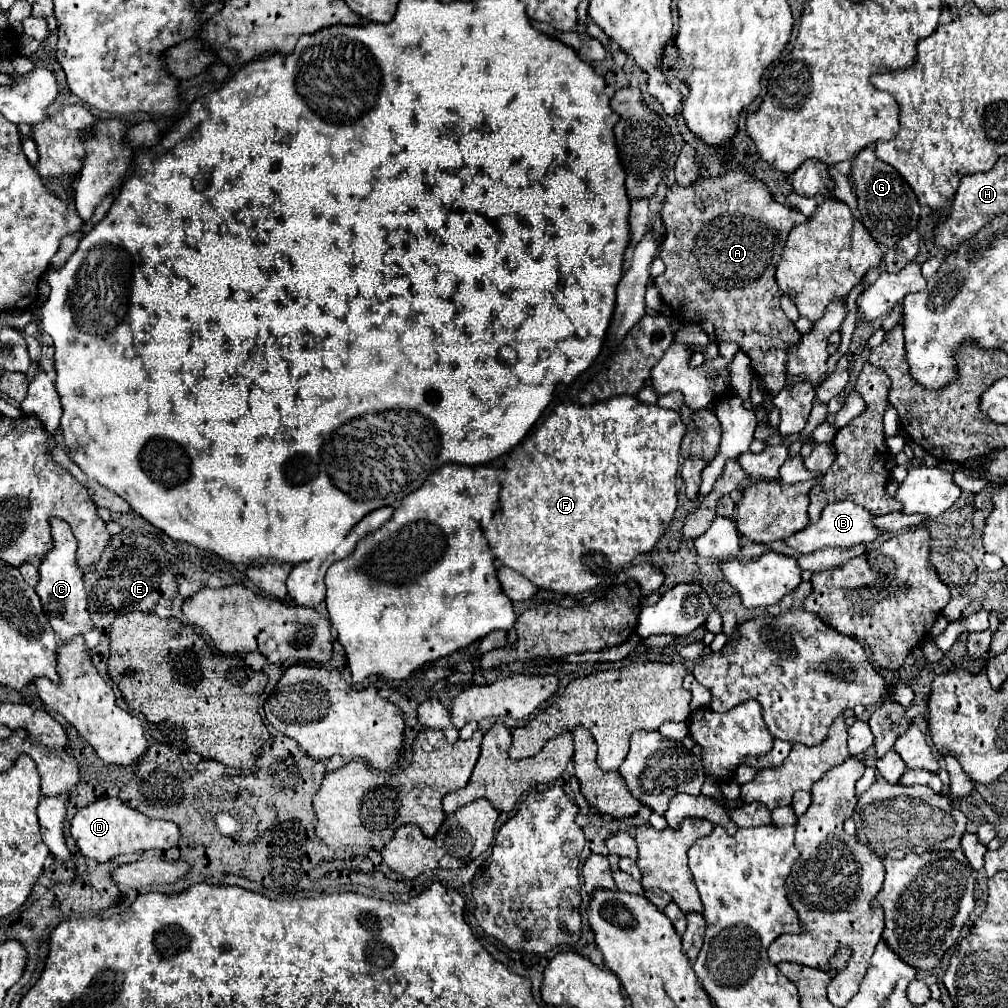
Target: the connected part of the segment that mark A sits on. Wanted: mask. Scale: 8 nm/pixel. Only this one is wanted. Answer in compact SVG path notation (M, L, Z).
M729 171L717 179L699 177L687 187L669 187L661 215L667 233L659 255L667 271L655 277L655 287L659 289L663 303L683 325L711 319L715 325L715 341L739 343L741 351L749 355L755 373L761 375L767 391L777 395L785 387L787 353L793 345L799 343L801 335L781 309L779 299L783 293L777 287L775 269L787 243L789 231L795 225L805 223L807 217L797 209L777 203L765 183L753 179L745 171Z

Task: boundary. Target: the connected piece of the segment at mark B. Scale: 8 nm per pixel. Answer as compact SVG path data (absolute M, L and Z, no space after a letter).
M853 501L831 503L823 509L823 515L817 523L807 525L797 535L791 535L789 539L785 539L785 543L799 553L811 553L811 551L817 551L817 549L823 549L823 547L845 547L845 549L849 549L849 547L855 547L859 543L871 543L883 533L881 529L877 529L873 525L873 519L875 517L865 507L855 505Z

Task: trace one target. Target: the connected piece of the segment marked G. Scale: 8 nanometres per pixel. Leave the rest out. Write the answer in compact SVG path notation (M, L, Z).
M865 147L855 159L851 167L853 187L857 195L857 209L861 215L861 223L871 233L871 237L885 245L893 247L903 235L911 233L919 221L919 203L915 193L907 185L907 181L887 163L877 159L873 147Z

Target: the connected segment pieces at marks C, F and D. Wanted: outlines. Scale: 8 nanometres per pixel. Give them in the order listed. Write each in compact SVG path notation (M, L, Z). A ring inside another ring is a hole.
M51 519L51 527L53 527L53 543L55 549L51 549L41 567L39 567L39 585L35 587L37 595L41 597L43 603L43 611L53 627L53 631L59 635L59 639L71 641L75 635L81 635L87 643L87 649L93 649L99 643L101 633L97 631L97 627L91 621L91 615L87 611L87 595L85 595L85 587L83 587L83 571L77 567L75 563L75 551L77 551L77 541L71 533L71 529L67 527L67 523L63 523L61 519Z
M619 395L619 399L607 399L603 403L586 406L576 402L559 404L559 407L519 447L513 449L513 453L509 453L509 457L505 461L507 481L503 483L503 497L499 498L495 515L485 517L481 521L481 531L483 531L485 539L489 541L495 557L503 565L507 565L513 571L521 573L523 577L527 577L533 585L537 585L541 589L555 591L555 593L565 593L565 595L579 595L579 593L591 591L593 587L603 583L603 579L607 575L613 575L623 565L631 563L639 553L649 553L657 545L657 541L665 535L669 523L673 521L673 513L677 509L675 479L677 479L680 468L679 450L683 435L685 435L685 425L681 421L679 413L675 413L671 409L663 409L659 405L639 403L635 397L621 397Z
M111 797L79 809L71 819L71 835L85 857L95 859L99 863L107 863L117 855L125 855L125 853L137 853L149 849L167 851L179 841L179 827L173 821L149 819L137 813L135 809L123 805L119 799Z

